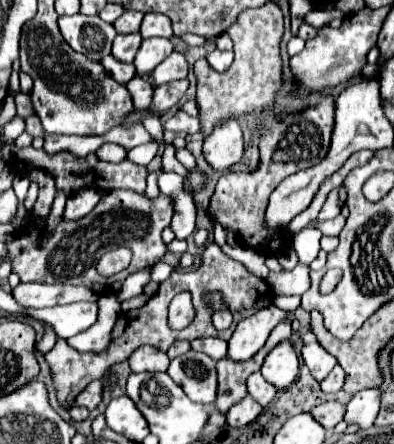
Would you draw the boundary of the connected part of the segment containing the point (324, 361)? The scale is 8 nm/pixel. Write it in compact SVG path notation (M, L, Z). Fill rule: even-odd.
M310 342L302 348L302 360L310 368L310 374L320 382L336 366L336 358L326 352L318 342Z

